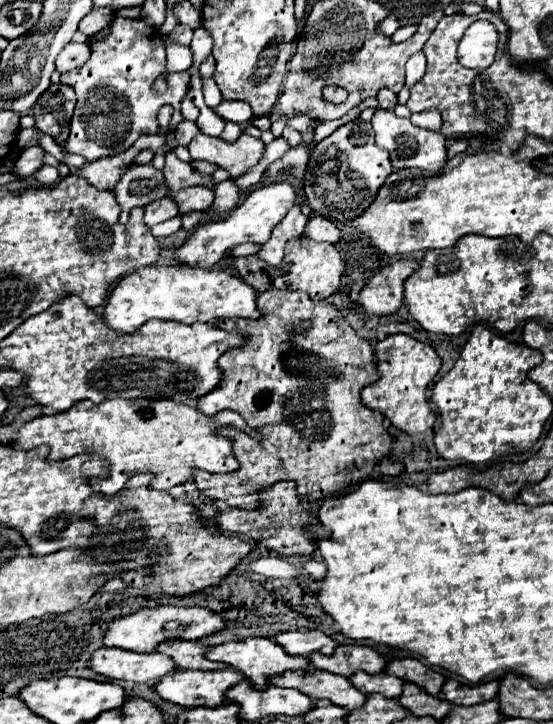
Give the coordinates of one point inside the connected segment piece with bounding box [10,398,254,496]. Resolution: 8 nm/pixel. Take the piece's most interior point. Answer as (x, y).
(168, 440)

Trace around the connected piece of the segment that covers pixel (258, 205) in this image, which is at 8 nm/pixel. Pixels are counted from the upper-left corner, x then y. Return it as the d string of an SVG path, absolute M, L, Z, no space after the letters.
M276 182L276 184L262 186L262 188L254 190L254 192L250 192L250 196L228 218L218 220L218 222L208 222L204 226L200 226L184 242L184 246L176 250L176 260L180 260L182 264L188 264L188 266L210 268L220 258L224 258L228 250L232 250L238 244L244 244L244 242L264 244L270 238L272 228L286 216L286 212L290 208L298 206L296 200L298 200L298 194L288 182Z

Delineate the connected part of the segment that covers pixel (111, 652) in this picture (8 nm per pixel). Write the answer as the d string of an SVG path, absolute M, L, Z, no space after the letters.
M100 648L90 658L90 668L112 680L132 680L154 684L156 680L174 674L178 668L160 652L136 654L122 648Z

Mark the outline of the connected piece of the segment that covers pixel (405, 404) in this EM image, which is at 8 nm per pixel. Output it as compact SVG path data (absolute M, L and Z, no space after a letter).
M406 334L386 336L376 344L374 352L380 380L360 392L362 402L372 410L382 412L398 430L406 434L420 434L428 430L434 424L436 414L428 406L426 386L440 370L440 356L434 352L432 346L422 344Z

